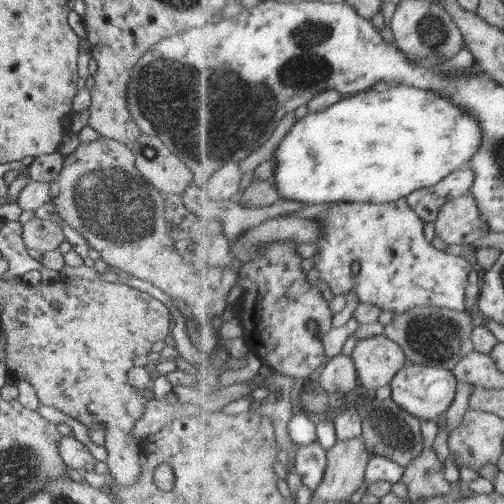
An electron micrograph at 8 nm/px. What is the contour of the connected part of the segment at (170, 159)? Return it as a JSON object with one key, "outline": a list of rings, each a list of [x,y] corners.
{"outline":[[[141,134],[128,147],[134,154],[137,172],[154,192],[164,197],[181,196],[189,185],[194,184],[191,171],[178,156],[161,144],[160,138]]]}

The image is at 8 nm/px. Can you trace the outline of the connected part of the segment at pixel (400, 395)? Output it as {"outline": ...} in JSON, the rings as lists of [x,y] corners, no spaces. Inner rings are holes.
{"outline":[[[407,363],[394,378],[391,386],[391,398],[414,417],[425,420],[435,420],[449,410],[455,400],[455,394],[461,386],[454,371],[439,366],[423,366]]]}

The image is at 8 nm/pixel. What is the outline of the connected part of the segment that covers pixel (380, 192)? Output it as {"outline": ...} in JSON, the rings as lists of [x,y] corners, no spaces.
{"outline":[[[407,85],[390,86],[381,92],[369,89],[342,98],[326,111],[310,112],[294,123],[277,146],[272,180],[281,197],[307,205],[355,201],[380,205],[435,186],[457,169],[469,165],[483,143],[480,120],[441,93]]]}

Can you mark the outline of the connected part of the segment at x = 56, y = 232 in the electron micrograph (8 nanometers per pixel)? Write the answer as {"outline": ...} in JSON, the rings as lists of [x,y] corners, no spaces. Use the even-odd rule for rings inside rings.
{"outline":[[[35,217],[22,224],[20,236],[25,248],[39,253],[55,250],[64,240],[59,224]]]}

